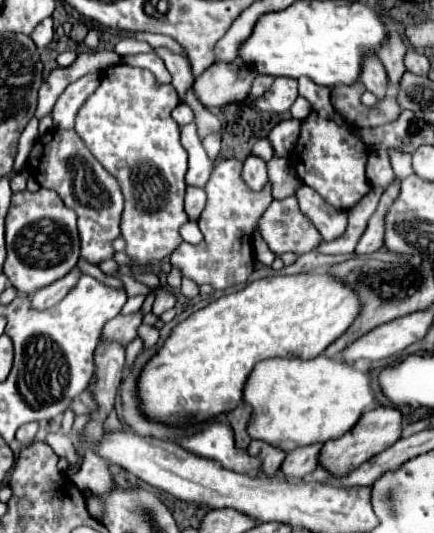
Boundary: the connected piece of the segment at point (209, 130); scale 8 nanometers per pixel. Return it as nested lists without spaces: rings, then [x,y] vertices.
[[[188,90],[186,94],[186,104],[192,106],[194,114],[196,114],[196,130],[198,130],[198,136],[200,140],[206,138],[208,134],[214,134],[214,132],[220,132],[220,120],[216,116],[212,116],[212,112],[208,112],[208,108],[204,108],[198,98],[194,96],[192,90]]]

